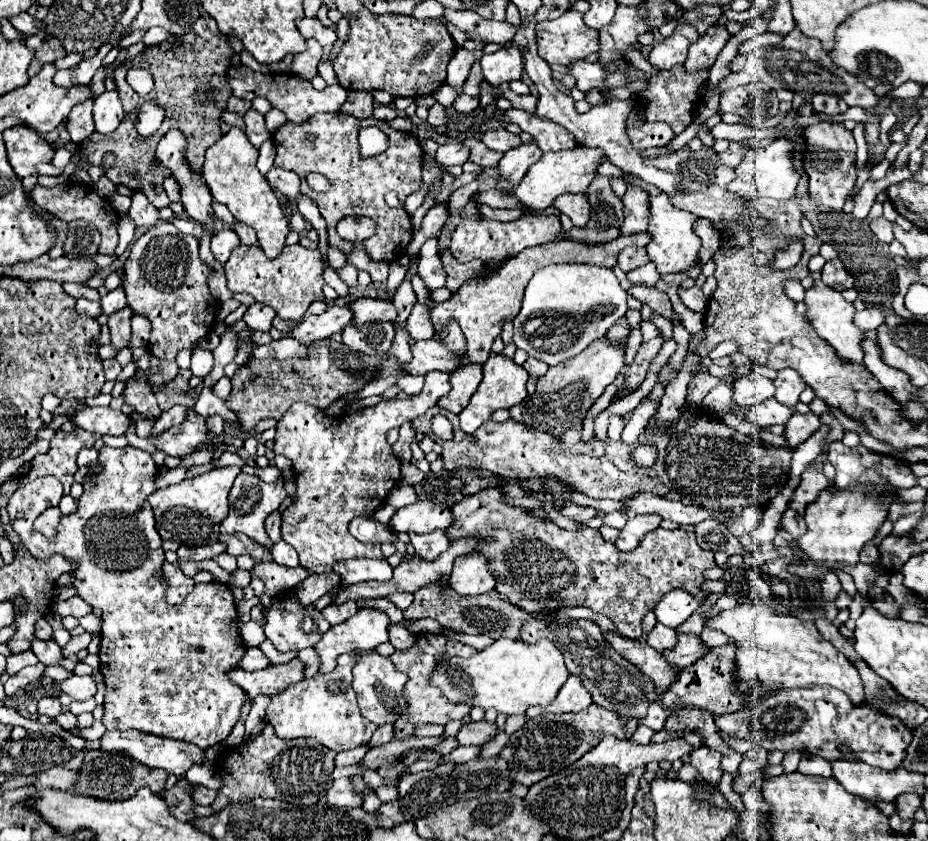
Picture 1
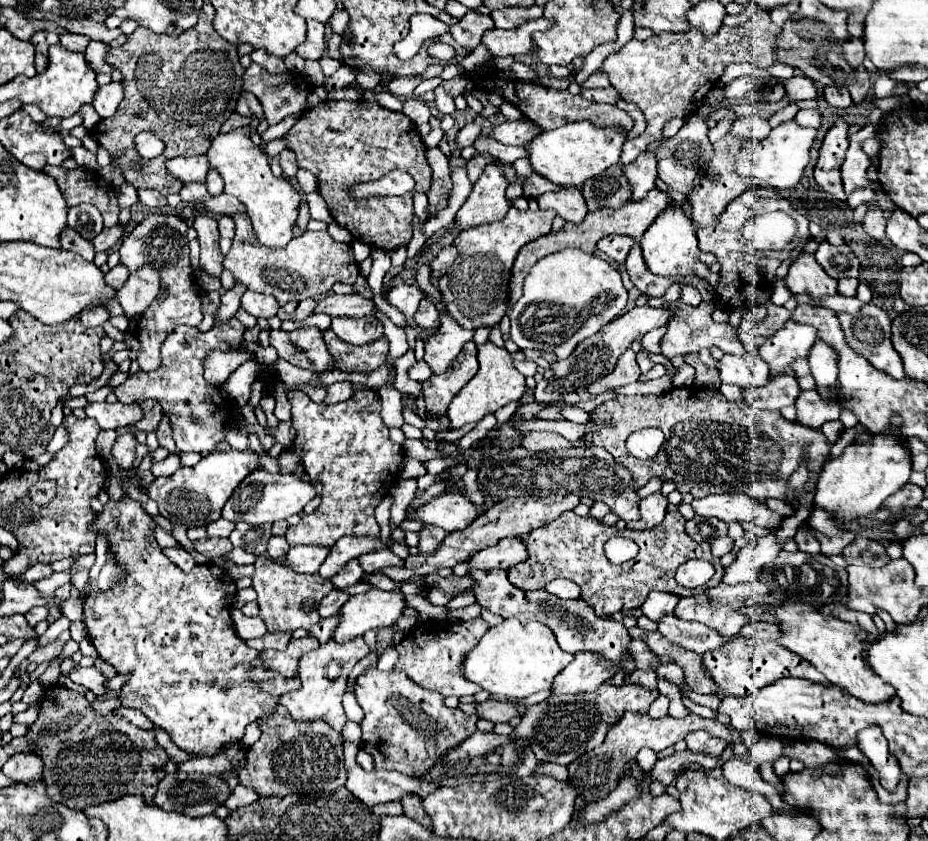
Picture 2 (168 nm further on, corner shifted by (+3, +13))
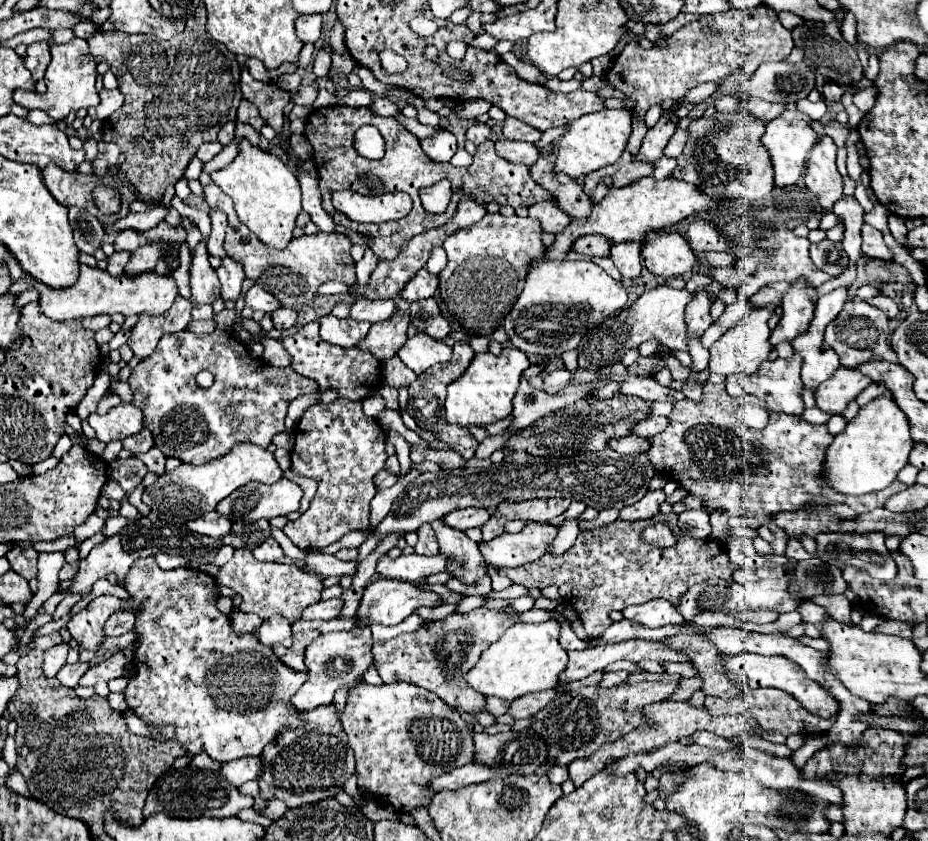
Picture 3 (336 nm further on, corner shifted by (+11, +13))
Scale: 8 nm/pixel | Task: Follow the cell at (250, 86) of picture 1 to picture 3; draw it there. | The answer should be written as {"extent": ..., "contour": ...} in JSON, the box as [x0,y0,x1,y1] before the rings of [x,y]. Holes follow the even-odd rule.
{"extent":[241,66,291,134],"contour":[[[243,66],[243,70],[241,70],[241,92],[243,92],[245,100],[253,102],[259,108],[261,118],[269,126],[273,126],[277,130],[277,134],[281,134],[283,122],[285,122],[283,108],[285,108],[287,102],[291,102],[291,96],[273,82],[265,84],[265,82],[255,80],[249,74],[247,66]]]}

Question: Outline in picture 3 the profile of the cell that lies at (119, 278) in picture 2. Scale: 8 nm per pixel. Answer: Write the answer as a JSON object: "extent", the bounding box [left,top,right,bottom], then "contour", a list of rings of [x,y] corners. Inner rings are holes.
{"extent":[107,252,129,274],"contour":[[[115,252],[109,260],[107,260],[107,272],[109,274],[121,274],[123,272],[123,268],[125,268],[125,264],[127,264],[127,260],[129,260],[129,252]]]}

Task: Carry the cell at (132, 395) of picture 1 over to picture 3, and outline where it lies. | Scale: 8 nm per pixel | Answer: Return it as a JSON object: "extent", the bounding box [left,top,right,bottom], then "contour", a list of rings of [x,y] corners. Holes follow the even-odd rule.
{"extent":[123,428,153,456],"contour":[[[143,428],[143,430],[141,430],[141,434],[135,434],[133,438],[125,438],[123,448],[125,448],[125,450],[129,450],[129,452],[133,452],[133,454],[137,456],[137,454],[147,452],[147,450],[151,450],[151,448],[153,448],[153,436],[149,434],[149,430],[147,430],[147,428]]]}

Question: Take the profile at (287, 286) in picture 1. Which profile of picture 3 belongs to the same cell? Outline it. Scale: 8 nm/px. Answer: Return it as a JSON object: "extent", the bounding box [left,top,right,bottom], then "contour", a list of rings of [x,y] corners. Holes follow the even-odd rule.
{"extent":[203,182,355,310],"contour":[[[211,182],[211,184],[203,186],[203,192],[205,192],[207,204],[211,208],[223,210],[229,218],[227,236],[225,236],[227,256],[237,258],[243,264],[247,278],[253,278],[265,290],[273,292],[275,298],[285,308],[301,310],[301,302],[303,302],[303,306],[307,306],[315,298],[317,288],[323,282],[335,280],[335,282],[341,282],[347,286],[355,282],[355,262],[351,258],[351,246],[353,244],[345,234],[327,234],[327,232],[319,232],[313,236],[303,234],[301,238],[293,238],[287,248],[275,250],[275,248],[269,248],[263,242],[259,242],[257,236],[245,224],[239,222],[239,218],[233,210],[231,198],[227,194],[223,194],[217,184]]]}

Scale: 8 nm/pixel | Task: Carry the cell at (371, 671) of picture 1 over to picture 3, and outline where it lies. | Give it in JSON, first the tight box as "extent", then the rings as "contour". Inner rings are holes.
{"extent":[341,682,475,812],"contour":[[[361,682],[361,686],[349,690],[341,724],[343,730],[347,732],[349,746],[355,752],[357,786],[375,796],[377,800],[393,806],[397,812],[411,812],[421,806],[427,808],[431,798],[435,796],[435,790],[429,788],[431,780],[447,774],[453,768],[461,768],[473,762],[475,756],[473,732],[469,730],[461,714],[445,706],[445,702],[441,702],[437,694],[407,682],[381,684],[381,686]]]}

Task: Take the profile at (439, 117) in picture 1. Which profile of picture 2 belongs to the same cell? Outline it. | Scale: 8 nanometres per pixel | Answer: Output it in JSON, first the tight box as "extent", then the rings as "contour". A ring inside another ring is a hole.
{"extent":[403,98,431,122],"contour":[[[409,98],[403,102],[403,114],[409,116],[413,122],[429,122],[431,108],[421,98]]]}

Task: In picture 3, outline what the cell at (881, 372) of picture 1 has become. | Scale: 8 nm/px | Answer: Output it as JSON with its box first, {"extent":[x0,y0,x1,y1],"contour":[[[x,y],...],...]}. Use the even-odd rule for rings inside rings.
{"extent":[825,300,897,366],"contour":[[[847,300],[845,308],[837,314],[837,318],[827,324],[825,342],[839,354],[843,366],[857,366],[857,364],[869,362],[873,356],[879,356],[887,362],[897,362],[897,358],[889,346],[887,324],[889,324],[889,320],[879,308],[875,308],[863,300]]]}

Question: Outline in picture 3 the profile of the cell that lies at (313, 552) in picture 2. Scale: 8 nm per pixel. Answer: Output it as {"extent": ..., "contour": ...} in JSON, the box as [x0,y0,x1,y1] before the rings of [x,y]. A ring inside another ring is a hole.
{"extent":[303,550,357,576],"contour":[[[309,550],[303,568],[309,572],[313,570],[317,576],[353,576],[357,572],[357,562],[343,562],[337,556]]]}

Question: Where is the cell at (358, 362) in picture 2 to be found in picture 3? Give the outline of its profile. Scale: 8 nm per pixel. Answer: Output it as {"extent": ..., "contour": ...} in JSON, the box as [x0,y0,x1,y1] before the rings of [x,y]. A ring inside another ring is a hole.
{"extent":[359,310,409,362],"contour":[[[397,310],[389,320],[377,322],[367,332],[367,338],[359,344],[361,350],[369,350],[381,362],[393,358],[397,350],[407,340],[407,326],[409,326],[409,310]]]}

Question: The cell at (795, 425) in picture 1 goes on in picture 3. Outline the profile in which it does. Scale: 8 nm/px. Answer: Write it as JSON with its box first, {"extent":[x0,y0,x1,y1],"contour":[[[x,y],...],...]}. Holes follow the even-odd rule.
{"extent":[815,366,873,414],"contour":[[[839,366],[833,376],[829,376],[825,382],[817,386],[815,400],[817,408],[833,414],[841,414],[847,406],[847,402],[855,400],[861,390],[865,390],[873,380],[865,374],[861,374],[857,368],[845,368]]]}

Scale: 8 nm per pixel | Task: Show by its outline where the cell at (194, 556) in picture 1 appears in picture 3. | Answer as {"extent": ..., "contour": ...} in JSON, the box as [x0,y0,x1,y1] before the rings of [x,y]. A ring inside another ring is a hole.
{"extent":[187,512,231,538],"contour":[[[209,512],[209,514],[203,514],[201,518],[197,520],[191,520],[187,522],[187,528],[197,532],[197,534],[205,534],[205,536],[211,536],[211,538],[223,538],[225,534],[231,532],[231,520],[219,512]]]}

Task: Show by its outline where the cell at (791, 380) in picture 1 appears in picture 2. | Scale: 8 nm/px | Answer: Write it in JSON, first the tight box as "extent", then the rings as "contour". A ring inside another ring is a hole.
{"extent":[761,322,815,376],"contour":[[[787,322],[775,336],[767,338],[761,346],[761,356],[771,368],[771,376],[783,376],[799,358],[807,358],[815,344],[815,330],[807,324]]]}

